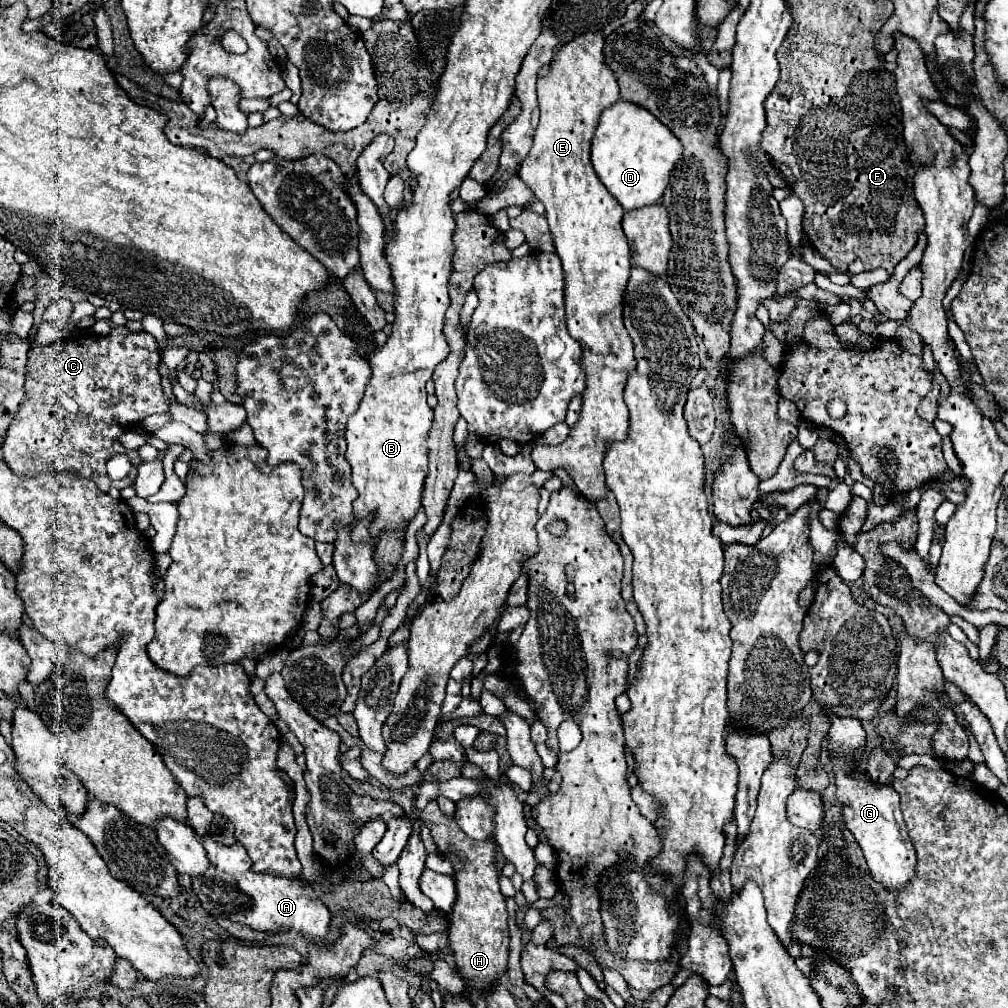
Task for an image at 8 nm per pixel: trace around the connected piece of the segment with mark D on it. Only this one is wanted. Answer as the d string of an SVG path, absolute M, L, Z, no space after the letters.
M619 99L615 105L605 109L599 119L599 129L595 131L591 145L591 163L607 191L625 211L633 211L655 205L663 197L663 189L667 189L667 181L681 153L681 141L659 123L655 115L635 103Z

